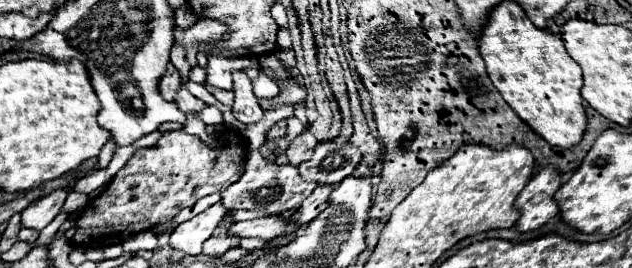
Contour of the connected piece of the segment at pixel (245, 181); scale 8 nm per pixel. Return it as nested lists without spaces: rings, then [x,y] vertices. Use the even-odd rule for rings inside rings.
[[[250,151],[246,159],[246,171],[244,175],[232,183],[222,193],[222,205],[226,209],[258,209],[258,205],[264,205],[264,209],[270,215],[282,215],[296,203],[302,203],[316,187],[316,181],[306,181],[300,177],[298,169],[292,165],[276,165],[274,161],[268,161],[260,155],[260,151]]]

